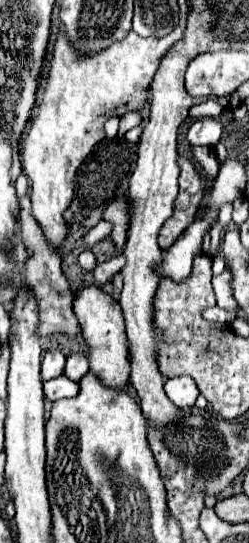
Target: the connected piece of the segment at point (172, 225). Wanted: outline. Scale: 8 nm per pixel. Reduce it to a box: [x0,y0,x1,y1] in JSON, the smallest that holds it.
[158,157,207,250]

